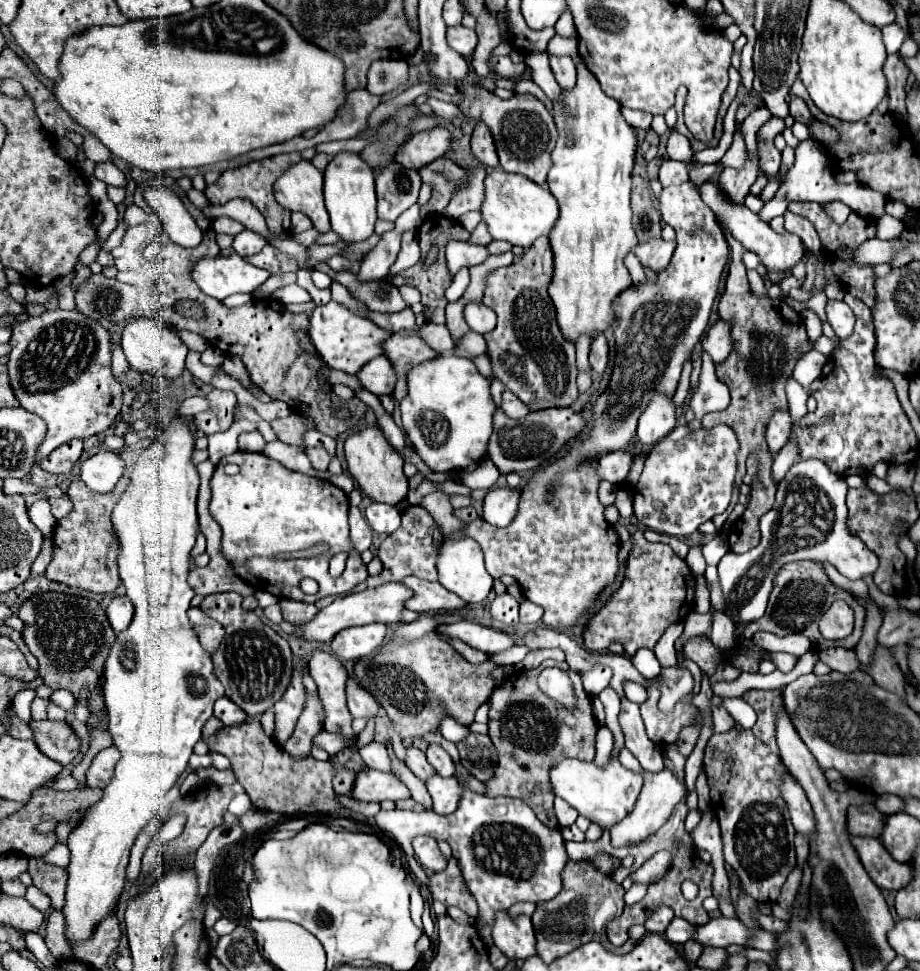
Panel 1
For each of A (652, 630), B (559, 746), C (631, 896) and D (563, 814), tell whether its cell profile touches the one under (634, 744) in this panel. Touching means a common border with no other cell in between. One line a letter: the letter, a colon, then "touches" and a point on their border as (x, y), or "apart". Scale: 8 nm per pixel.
A: apart
B: apart
C: apart
D: apart

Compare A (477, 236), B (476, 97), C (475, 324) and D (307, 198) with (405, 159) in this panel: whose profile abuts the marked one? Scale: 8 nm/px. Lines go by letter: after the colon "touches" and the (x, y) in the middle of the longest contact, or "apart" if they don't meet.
A: apart
B: apart
C: apart
D: apart

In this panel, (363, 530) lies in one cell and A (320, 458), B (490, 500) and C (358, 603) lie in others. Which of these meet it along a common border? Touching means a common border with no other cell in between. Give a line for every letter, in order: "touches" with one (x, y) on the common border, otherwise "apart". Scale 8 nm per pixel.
A: apart
B: apart
C: apart

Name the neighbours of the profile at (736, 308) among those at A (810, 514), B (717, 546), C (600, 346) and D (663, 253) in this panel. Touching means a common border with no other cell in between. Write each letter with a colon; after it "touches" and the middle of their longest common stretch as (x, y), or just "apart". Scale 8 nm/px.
A: touches (759, 526)
B: touches (728, 543)
C: apart
D: apart

